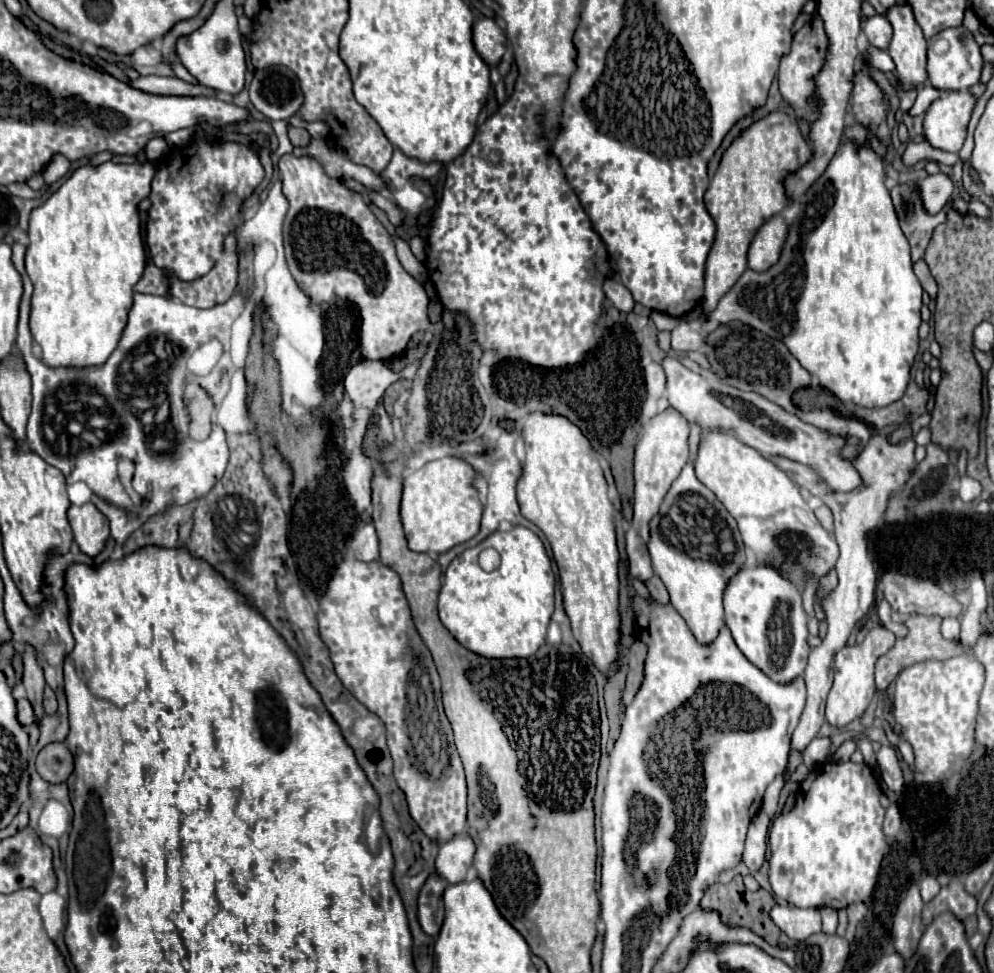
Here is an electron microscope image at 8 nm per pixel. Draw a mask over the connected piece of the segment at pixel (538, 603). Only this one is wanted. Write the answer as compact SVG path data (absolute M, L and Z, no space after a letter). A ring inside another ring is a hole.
M516 525L510 531L494 531L482 543L466 549L448 565L438 599L440 621L466 649L482 657L530 657L546 639L546 629L554 611L554 583L556 579L552 573L552 563L536 533L522 525ZM486 547L494 547L502 555L502 565L490 573L478 567L478 553Z

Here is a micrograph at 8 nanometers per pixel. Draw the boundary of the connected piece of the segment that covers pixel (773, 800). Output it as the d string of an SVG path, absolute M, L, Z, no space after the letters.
M778 775L766 789L766 795L764 795L764 805L762 805L762 811L770 817L776 815L776 809L778 809L778 795L780 795L780 789L784 787L786 783L786 777L784 775Z

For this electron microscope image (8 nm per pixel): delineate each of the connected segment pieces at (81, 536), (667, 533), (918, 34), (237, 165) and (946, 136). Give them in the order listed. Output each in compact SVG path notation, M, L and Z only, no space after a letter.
M86 503L82 507L72 505L68 509L68 521L72 527L73 541L76 541L78 549L88 557L100 555L110 537L106 517L92 503Z
M694 455L690 459L690 463L682 469L680 477L672 483L672 487L660 507L660 513L650 521L648 551L652 557L654 573L662 579L662 583L666 585L666 589L670 593L670 603L682 615L682 619L694 633L696 641L702 645L710 645L718 637L718 631L724 627L724 605L722 605L724 591L726 591L730 579L744 567L746 551L744 551L744 543L742 543L734 517L716 499L716 495L698 481L698 477L694 473Z
M908 3L892 5L886 11L886 19L894 27L888 53L896 63L898 79L904 89L920 87L928 77L926 73L926 39L918 27L912 7Z
M198 131L194 141L188 147L172 151L170 159L162 163L152 179L150 187L150 211L146 221L146 245L150 251L150 263L164 271L168 279L180 281L196 281L204 277L216 263L216 259L224 253L226 235L234 235L238 227L244 225L244 201L252 195L252 191L264 179L264 169L258 155L240 143L218 143L204 133Z
M946 91L936 99L924 117L924 135L932 147L958 153L966 139L976 97L970 91Z

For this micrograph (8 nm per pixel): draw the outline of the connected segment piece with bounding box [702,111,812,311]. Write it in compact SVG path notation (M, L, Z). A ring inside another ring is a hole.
M770 113L750 125L724 153L720 167L704 195L706 209L716 223L716 239L708 253L702 309L712 311L748 269L748 247L756 231L774 215L782 213L790 199L784 179L812 159L812 149L798 125L786 113Z

